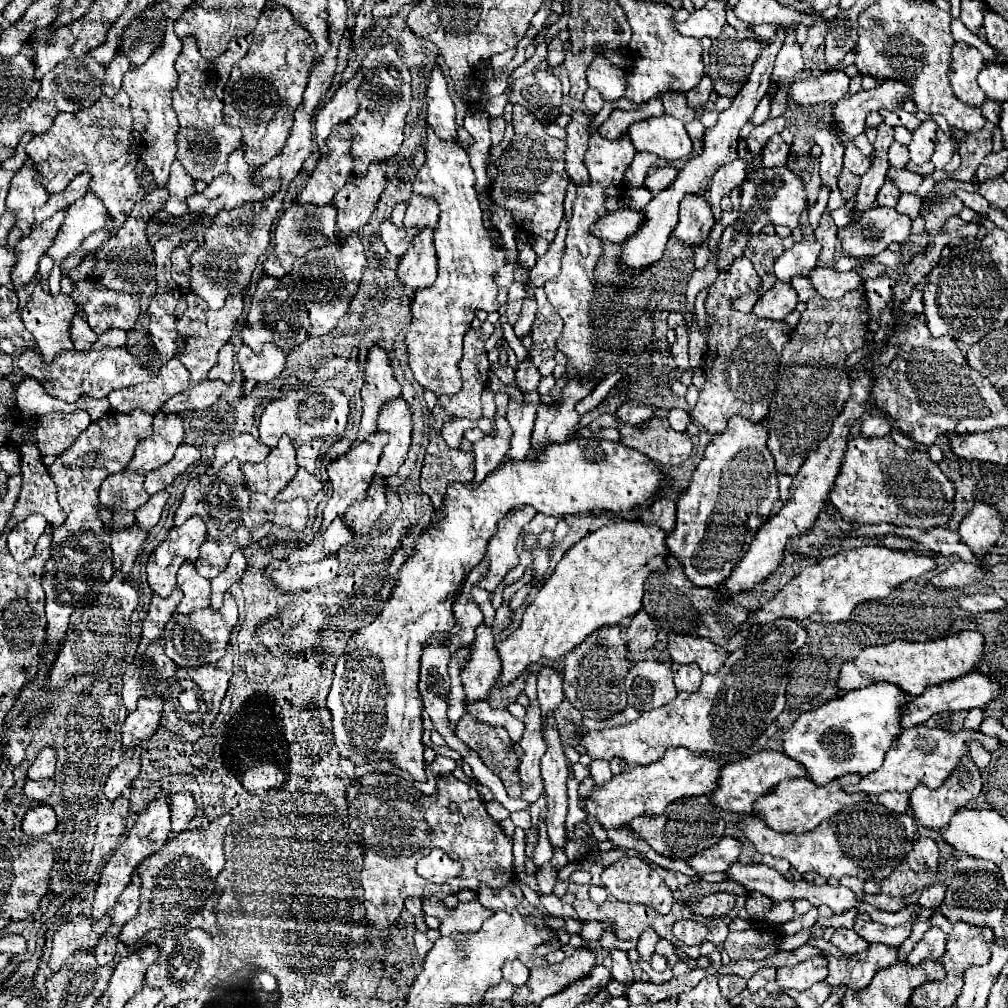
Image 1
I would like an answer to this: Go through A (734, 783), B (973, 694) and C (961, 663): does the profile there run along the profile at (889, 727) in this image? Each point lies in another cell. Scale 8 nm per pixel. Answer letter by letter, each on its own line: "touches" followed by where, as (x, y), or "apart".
A: touches (797, 761)
B: touches (901, 714)
C: touches (879, 682)

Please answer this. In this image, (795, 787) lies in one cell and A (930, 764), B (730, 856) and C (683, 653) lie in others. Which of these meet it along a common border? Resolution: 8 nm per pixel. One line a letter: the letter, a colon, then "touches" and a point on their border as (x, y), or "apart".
A: touches (860, 792)
B: apart
C: apart

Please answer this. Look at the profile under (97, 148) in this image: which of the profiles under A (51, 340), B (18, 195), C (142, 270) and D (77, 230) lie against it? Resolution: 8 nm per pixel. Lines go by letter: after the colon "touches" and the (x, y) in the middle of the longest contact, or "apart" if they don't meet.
A: touches (66, 295)
B: touches (39, 174)
C: touches (123, 223)
D: touches (79, 245)

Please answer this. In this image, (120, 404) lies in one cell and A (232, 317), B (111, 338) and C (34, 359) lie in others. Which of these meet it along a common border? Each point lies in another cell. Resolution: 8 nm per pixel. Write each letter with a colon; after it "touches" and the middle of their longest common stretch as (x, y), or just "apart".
A: touches (186, 368)
B: apart
C: touches (130, 385)

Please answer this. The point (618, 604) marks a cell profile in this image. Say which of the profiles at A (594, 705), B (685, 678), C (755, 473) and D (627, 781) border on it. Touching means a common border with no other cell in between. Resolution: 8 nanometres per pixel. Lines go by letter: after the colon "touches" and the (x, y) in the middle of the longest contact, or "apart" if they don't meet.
A: touches (591, 633)
B: apart
C: touches (667, 545)
D: apart

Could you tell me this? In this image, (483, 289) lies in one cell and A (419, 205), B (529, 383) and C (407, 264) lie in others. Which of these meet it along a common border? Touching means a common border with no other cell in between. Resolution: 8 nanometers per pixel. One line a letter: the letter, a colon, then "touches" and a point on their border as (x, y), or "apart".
A: touches (434, 200)
B: apart
C: touches (436, 260)

